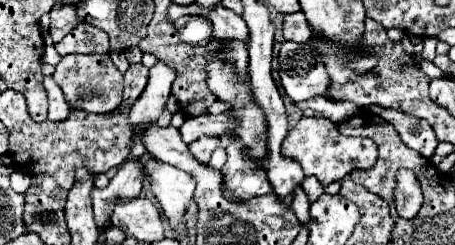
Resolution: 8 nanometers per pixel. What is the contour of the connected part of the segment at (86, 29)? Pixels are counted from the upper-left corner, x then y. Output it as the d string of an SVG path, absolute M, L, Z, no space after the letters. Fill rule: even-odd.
M80 22L72 32L68 32L58 44L54 44L60 56L66 54L108 54L110 44L106 32Z

